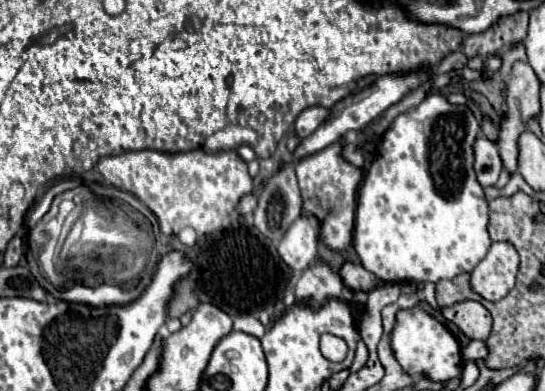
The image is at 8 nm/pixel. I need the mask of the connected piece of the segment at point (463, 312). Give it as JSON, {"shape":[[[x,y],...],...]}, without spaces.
{"shape":[[[462,301],[456,303],[454,307],[446,307],[442,309],[442,315],[456,323],[460,327],[460,331],[470,337],[470,339],[482,339],[486,341],[490,337],[492,331],[492,317],[488,313],[488,309],[478,303],[478,301]]]}

